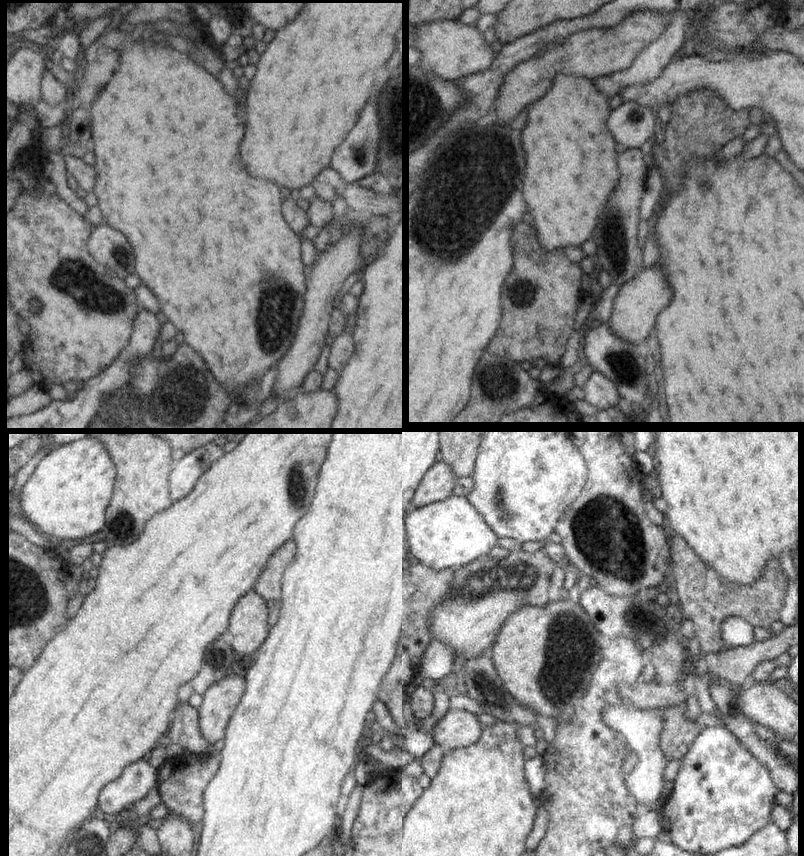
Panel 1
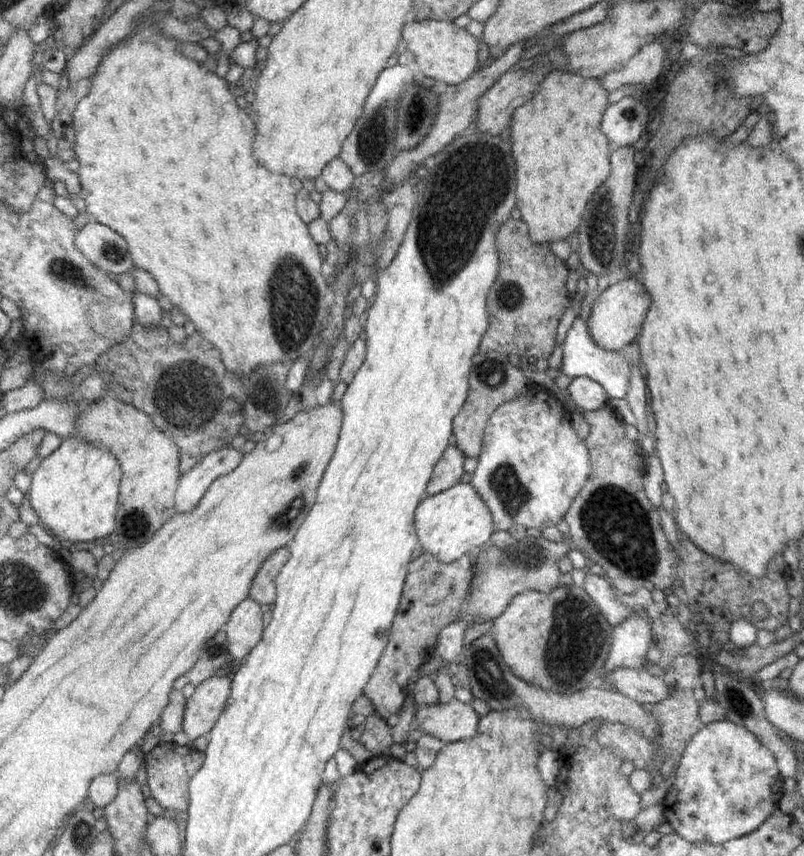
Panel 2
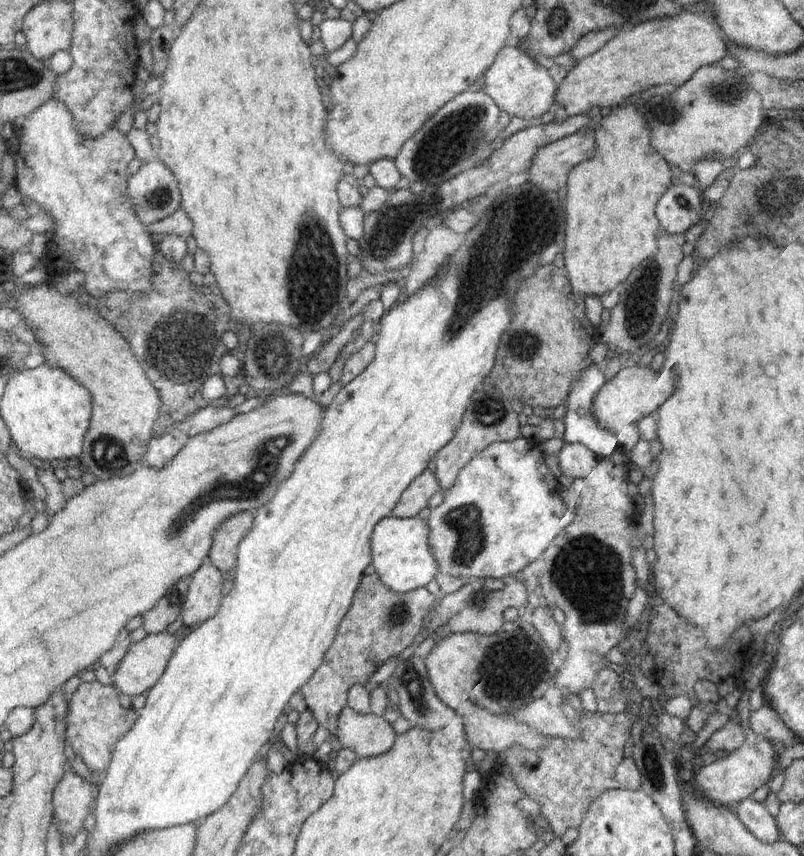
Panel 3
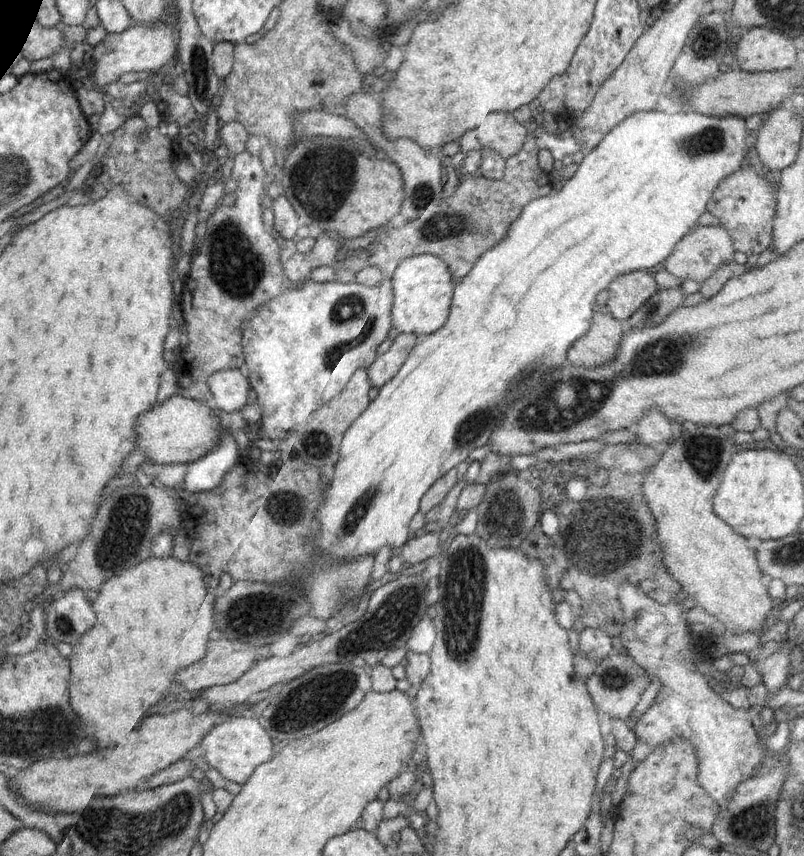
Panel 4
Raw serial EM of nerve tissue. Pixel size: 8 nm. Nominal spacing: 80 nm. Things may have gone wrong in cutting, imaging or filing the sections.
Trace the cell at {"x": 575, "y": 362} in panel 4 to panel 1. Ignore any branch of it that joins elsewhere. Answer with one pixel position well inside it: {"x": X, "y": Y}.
{"x": 271, "y": 582}

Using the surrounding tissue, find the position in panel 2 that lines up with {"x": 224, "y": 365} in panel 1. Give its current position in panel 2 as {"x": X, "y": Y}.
{"x": 235, "y": 364}

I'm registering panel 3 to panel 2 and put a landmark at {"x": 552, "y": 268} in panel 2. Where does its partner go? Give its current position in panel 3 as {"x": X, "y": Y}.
{"x": 582, "y": 331}

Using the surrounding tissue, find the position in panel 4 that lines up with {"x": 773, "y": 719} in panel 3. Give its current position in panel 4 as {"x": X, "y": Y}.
{"x": 80, "y": 106}

